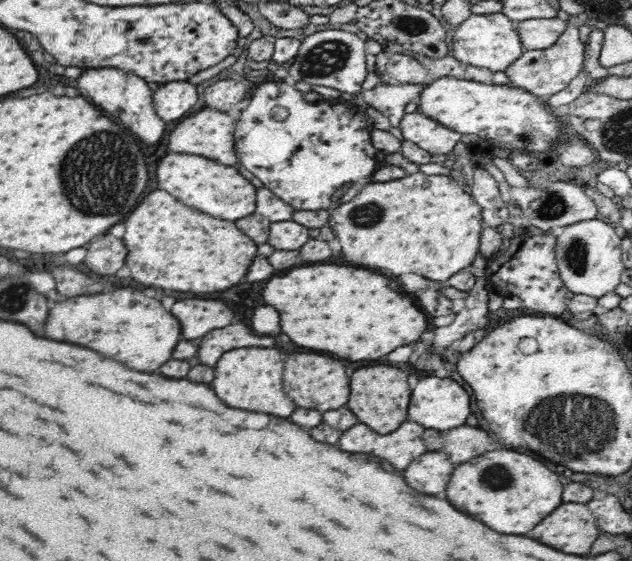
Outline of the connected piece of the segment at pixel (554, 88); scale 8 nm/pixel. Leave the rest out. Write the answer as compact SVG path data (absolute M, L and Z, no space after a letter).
M577 16L566 22L566 28L559 39L549 48L538 50L524 50L521 57L504 69L505 75L511 80L511 85L534 93L540 99L565 89L582 69L584 60L584 45L579 37Z

